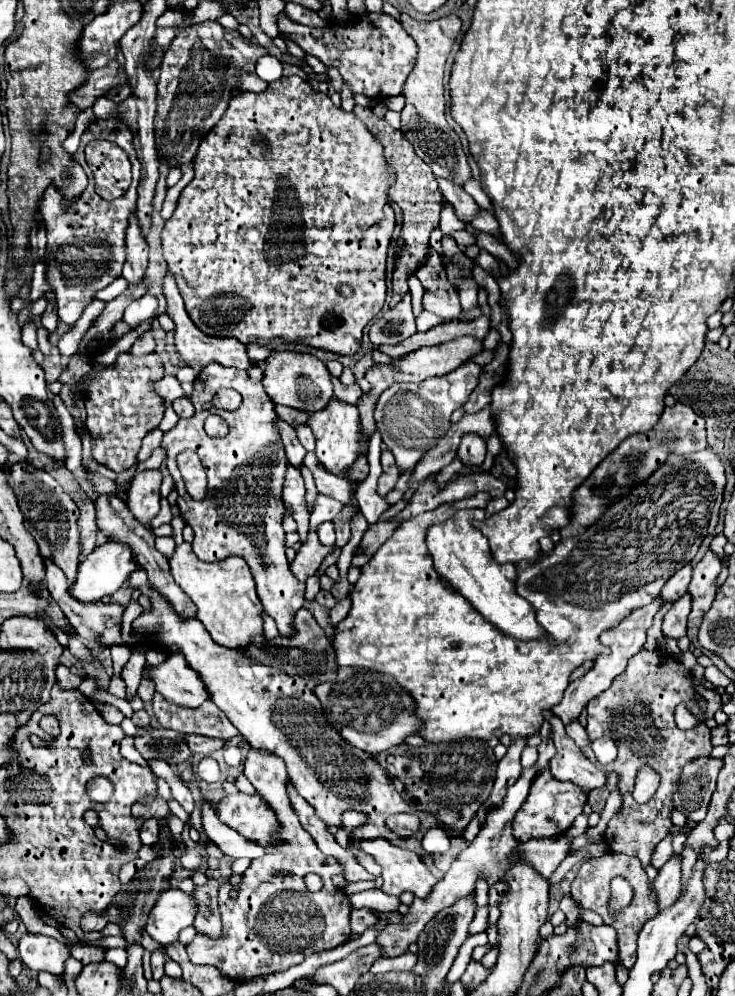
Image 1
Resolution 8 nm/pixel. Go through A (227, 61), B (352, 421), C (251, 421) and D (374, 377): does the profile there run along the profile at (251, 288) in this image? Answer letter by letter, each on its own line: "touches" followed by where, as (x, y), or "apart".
A: touches (224, 113)
B: apart
C: apart
D: apart

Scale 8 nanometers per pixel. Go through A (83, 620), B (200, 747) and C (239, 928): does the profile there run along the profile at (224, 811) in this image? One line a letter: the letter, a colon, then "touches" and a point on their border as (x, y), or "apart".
A: apart
B: apart
C: touches (275, 818)

